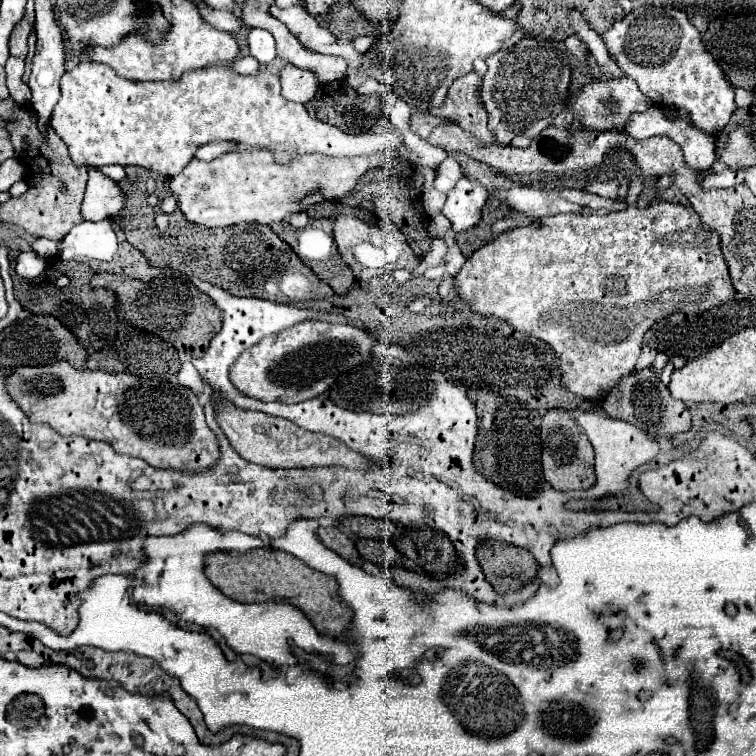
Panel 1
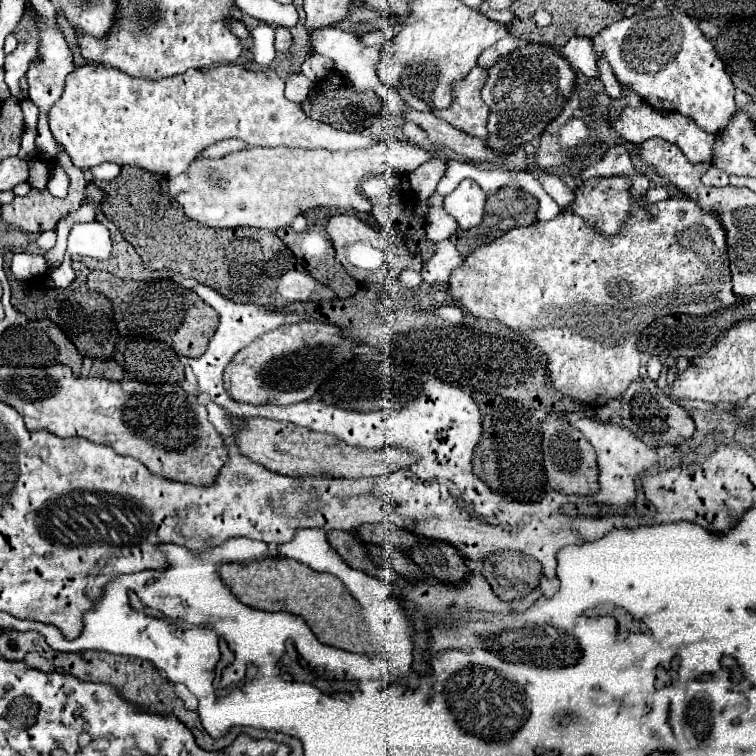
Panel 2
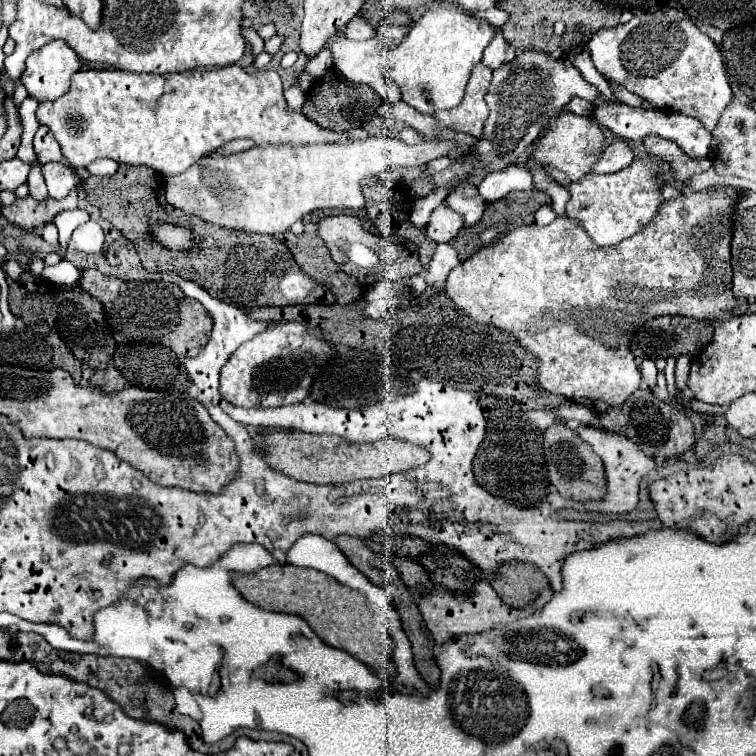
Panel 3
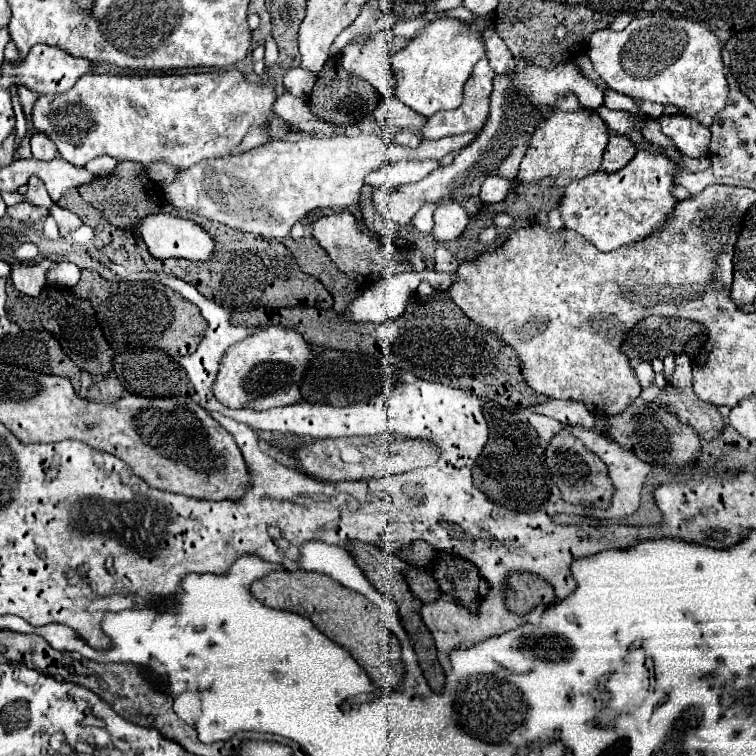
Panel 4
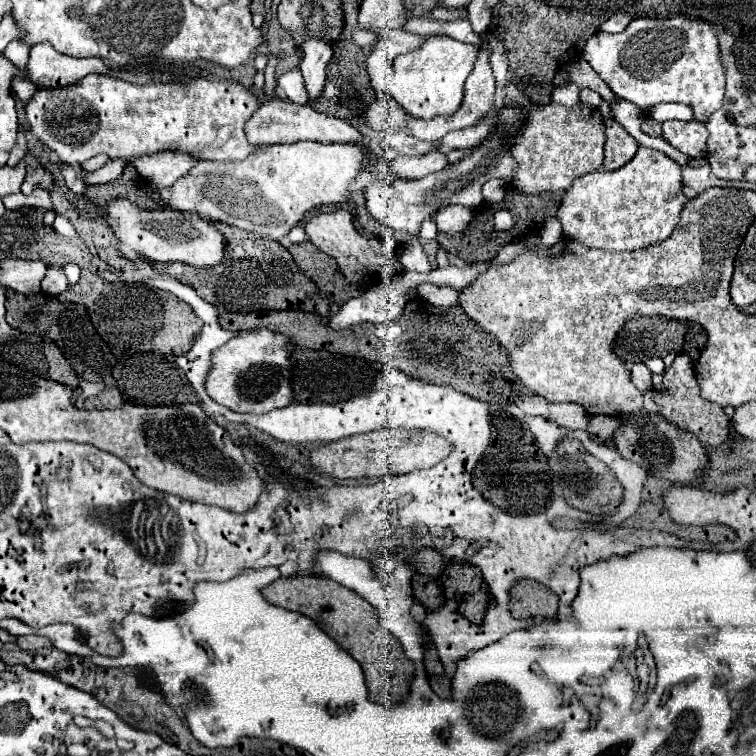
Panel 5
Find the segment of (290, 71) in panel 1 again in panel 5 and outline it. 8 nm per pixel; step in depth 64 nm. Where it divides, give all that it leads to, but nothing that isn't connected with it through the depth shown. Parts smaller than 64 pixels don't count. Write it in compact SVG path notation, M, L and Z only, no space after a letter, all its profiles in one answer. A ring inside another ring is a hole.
M266 100L258 110L258 116L252 116L248 124L244 124L244 132L250 144L294 144L298 140L314 140L314 142L348 142L350 132L358 132L350 124L340 118L332 118L312 110L310 106L298 106L290 100Z

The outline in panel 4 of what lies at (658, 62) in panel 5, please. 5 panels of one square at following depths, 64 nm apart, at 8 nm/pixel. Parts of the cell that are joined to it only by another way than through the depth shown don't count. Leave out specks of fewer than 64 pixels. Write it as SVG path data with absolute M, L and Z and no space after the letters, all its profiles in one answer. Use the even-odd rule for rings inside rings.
M644 16L634 18L622 32L598 30L590 38L586 54L598 76L614 92L634 100L676 104L708 128L728 98L720 50L720 40L705 22L686 17Z

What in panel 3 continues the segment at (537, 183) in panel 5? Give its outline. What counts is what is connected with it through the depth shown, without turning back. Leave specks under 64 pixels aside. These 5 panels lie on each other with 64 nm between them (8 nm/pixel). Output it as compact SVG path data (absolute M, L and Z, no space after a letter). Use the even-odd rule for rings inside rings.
M566 112L562 116L558 116L550 128L540 134L538 138L538 146L534 148L532 152L532 158L546 170L546 168L552 168L552 170L560 170L568 176L568 180L576 182L580 180L584 174L588 174L596 160L600 158L602 154L602 148L604 148L604 130L600 128L600 124L594 120L594 118L588 118L588 116L578 116L578 114L572 114L572 112Z

